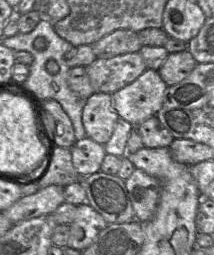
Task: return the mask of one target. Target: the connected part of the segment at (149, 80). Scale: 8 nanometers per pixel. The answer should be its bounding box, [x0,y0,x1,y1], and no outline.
[112,68,167,126]

